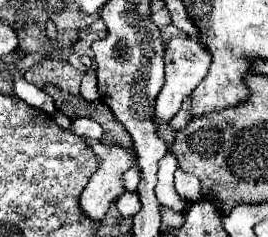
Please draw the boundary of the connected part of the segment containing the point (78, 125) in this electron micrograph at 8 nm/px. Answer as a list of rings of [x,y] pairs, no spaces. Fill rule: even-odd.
[[[74,119],[70,131],[80,137],[92,137],[92,139],[100,139],[102,135],[102,127],[92,119]]]

